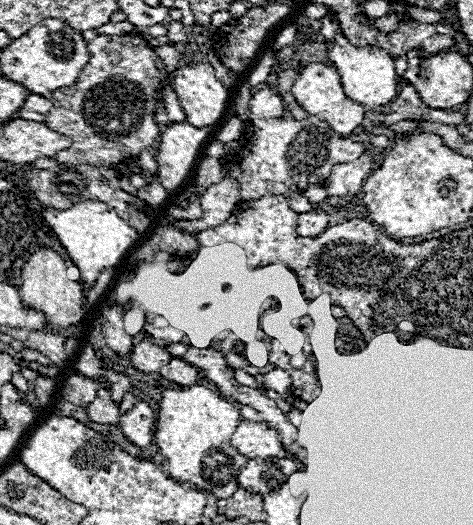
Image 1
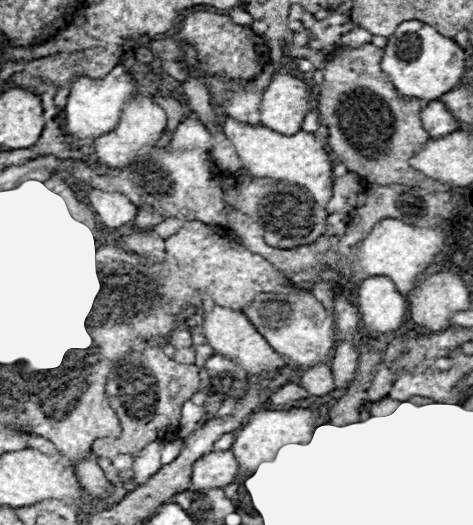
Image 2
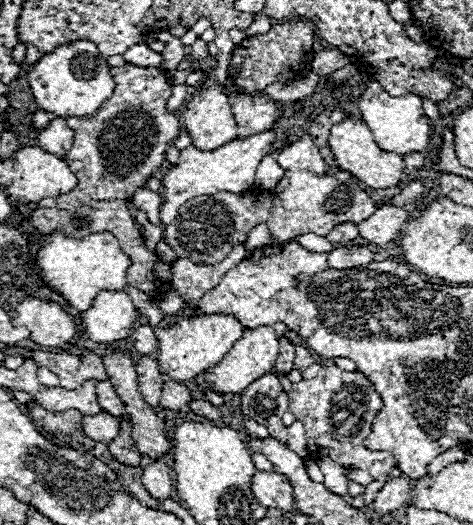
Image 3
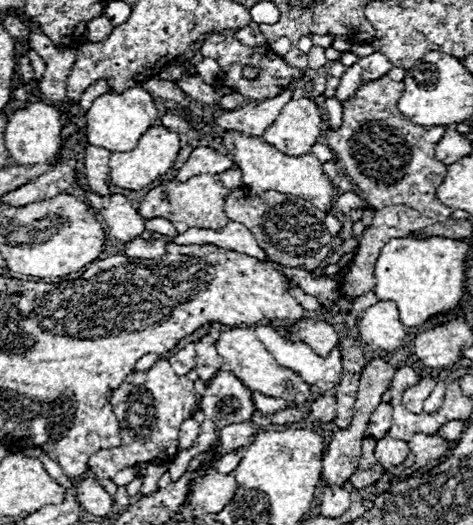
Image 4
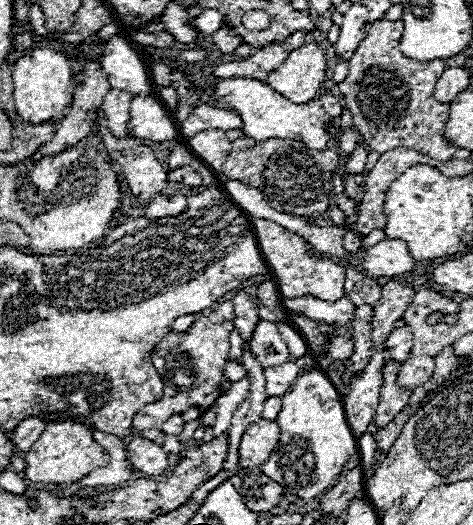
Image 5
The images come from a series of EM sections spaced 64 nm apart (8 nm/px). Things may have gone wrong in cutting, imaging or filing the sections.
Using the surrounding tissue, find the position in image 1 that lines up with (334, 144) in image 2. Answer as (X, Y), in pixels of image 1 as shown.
(150, 132)

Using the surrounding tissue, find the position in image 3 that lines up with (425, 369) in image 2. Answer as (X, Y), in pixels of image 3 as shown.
(61, 383)

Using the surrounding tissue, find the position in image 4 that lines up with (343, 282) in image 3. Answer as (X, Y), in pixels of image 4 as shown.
(154, 274)

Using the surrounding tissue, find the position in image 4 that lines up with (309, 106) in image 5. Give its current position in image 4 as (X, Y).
(302, 159)

